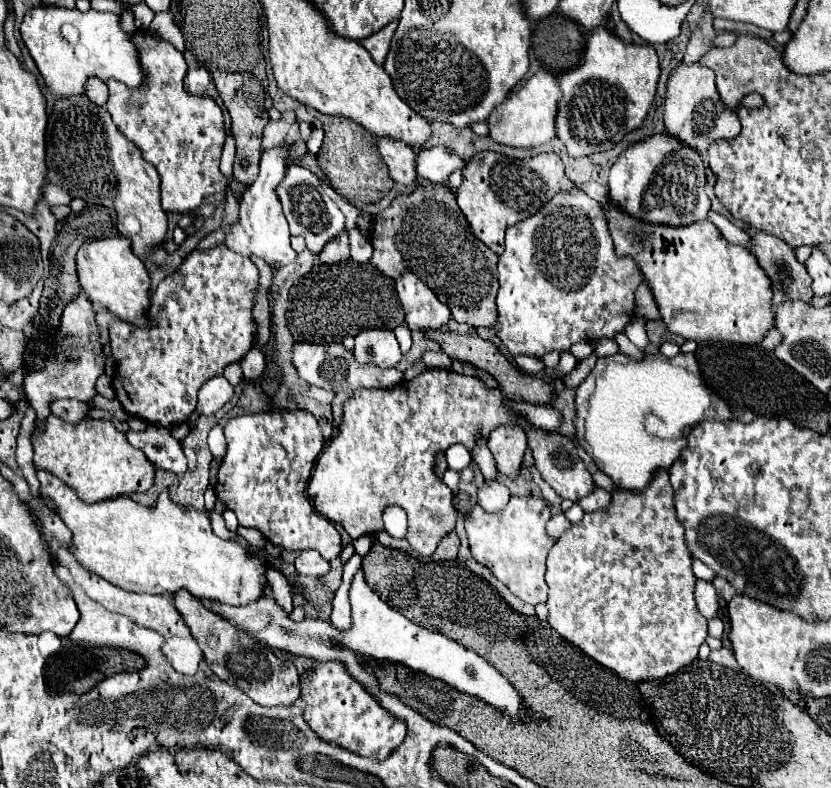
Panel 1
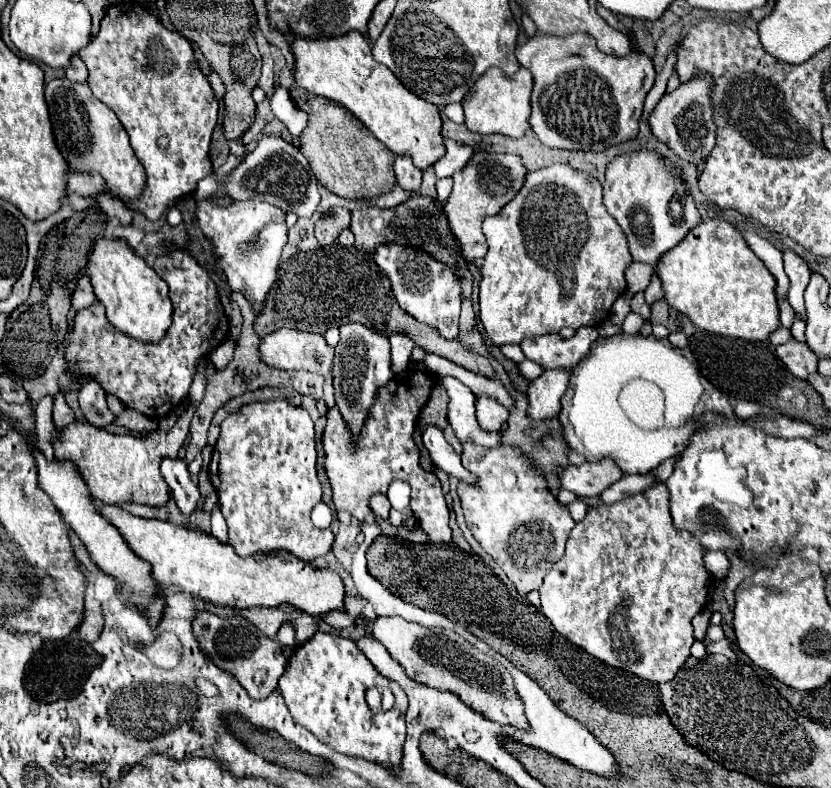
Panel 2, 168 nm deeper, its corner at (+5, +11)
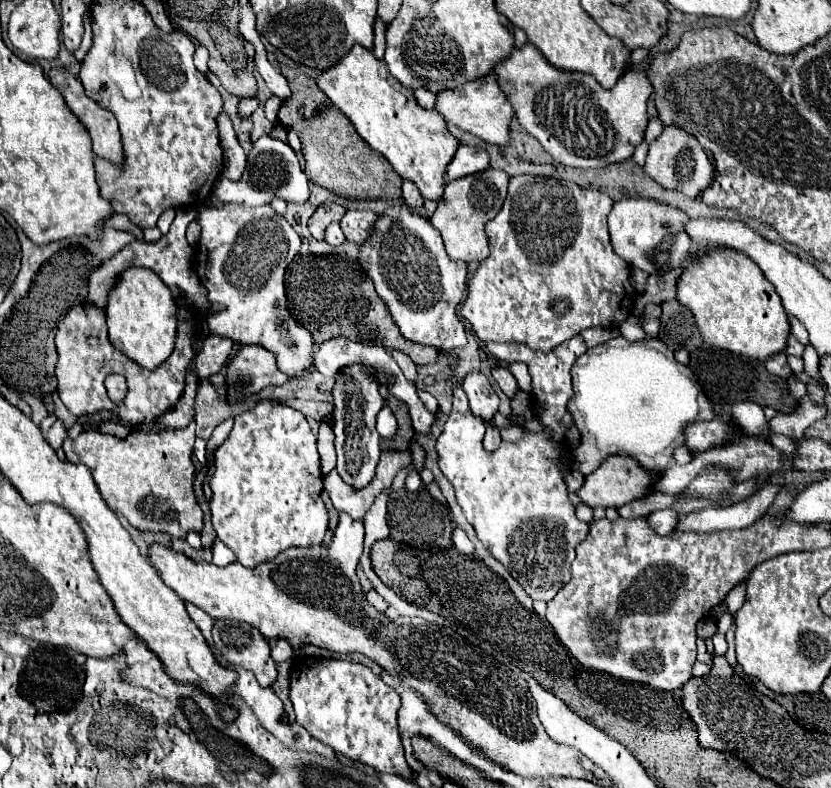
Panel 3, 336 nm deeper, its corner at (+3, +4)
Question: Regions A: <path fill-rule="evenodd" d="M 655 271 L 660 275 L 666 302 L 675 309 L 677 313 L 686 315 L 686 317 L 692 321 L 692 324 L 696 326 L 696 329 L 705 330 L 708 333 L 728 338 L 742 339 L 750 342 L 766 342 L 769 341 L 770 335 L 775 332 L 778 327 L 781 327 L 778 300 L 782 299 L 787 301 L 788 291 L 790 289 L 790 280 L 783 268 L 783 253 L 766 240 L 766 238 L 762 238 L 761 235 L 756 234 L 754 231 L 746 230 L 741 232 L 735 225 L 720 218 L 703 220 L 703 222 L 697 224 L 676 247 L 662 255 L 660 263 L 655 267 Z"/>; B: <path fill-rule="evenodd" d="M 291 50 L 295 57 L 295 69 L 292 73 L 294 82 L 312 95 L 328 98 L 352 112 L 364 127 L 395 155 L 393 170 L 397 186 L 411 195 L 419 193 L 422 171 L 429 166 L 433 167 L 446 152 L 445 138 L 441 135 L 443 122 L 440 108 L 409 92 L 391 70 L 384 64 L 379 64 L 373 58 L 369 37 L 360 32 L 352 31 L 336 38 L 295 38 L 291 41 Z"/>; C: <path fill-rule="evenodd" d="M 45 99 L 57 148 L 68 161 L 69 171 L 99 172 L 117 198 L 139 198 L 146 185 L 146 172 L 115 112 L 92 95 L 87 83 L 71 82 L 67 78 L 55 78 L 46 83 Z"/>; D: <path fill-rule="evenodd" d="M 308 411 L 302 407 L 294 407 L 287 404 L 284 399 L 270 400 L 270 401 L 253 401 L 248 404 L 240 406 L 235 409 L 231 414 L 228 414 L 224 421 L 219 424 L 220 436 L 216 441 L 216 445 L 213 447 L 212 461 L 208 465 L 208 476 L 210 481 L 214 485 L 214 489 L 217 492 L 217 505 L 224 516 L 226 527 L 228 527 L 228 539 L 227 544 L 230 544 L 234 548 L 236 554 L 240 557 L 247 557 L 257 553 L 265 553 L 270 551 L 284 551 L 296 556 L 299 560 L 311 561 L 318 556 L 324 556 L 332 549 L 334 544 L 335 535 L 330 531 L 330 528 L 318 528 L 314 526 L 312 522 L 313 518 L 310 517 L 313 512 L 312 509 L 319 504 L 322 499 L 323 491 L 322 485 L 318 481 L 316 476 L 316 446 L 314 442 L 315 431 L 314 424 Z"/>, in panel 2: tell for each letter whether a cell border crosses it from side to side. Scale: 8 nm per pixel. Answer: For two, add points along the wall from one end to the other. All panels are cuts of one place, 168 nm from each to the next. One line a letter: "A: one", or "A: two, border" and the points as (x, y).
A: two, border (744, 232), (745, 242), (774, 278), (774, 293), (778, 299)
B: two, border (395, 155), (407, 155), (413, 165), (421, 171)
C: one
D: one

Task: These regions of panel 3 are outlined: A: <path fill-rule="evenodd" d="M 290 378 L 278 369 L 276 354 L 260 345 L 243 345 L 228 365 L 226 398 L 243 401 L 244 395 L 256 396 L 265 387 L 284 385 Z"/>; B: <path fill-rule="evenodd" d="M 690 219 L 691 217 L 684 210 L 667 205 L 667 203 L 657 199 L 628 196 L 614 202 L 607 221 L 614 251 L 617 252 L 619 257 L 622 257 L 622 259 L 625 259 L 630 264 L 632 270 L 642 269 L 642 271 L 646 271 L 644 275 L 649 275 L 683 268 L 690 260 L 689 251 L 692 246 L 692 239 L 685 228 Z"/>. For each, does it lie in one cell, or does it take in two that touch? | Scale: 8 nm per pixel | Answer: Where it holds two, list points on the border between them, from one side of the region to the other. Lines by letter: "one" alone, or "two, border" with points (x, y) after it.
A: one
B: one

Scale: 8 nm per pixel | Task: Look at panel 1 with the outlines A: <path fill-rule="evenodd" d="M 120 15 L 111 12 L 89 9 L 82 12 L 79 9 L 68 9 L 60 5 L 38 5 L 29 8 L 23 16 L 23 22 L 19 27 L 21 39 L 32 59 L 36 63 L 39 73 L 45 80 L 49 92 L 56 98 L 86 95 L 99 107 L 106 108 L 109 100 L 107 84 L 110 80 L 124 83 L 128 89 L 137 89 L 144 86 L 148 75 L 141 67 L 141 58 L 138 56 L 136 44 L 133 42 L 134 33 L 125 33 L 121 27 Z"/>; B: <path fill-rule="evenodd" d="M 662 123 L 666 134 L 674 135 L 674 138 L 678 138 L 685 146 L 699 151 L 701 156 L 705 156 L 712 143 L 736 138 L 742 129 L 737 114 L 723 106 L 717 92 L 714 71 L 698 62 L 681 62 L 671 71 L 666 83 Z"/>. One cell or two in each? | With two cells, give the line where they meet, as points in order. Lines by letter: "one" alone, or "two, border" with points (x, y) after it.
A: two, border (106, 84), (93, 75), (85, 84), (86, 94)
B: one

